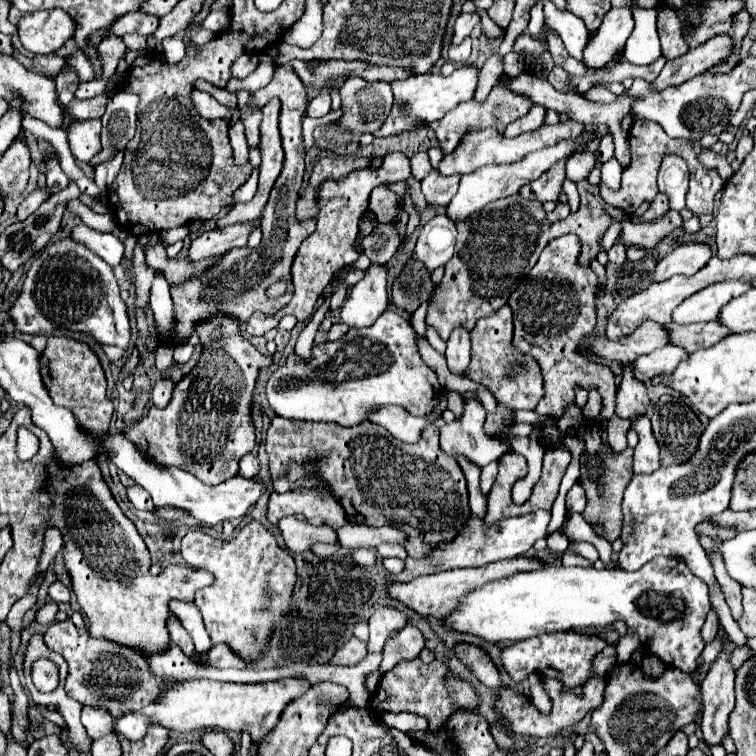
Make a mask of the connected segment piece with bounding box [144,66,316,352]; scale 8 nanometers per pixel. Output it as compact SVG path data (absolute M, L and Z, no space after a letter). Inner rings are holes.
M278 66L274 68L274 78L268 86L260 88L254 94L254 104L256 106L264 106L270 98L280 98L282 102L282 112L280 112L280 134L282 134L282 144L284 144L284 152L286 152L286 160L284 160L284 168L282 174L278 176L272 192L270 192L270 200L262 212L262 242L258 248L232 248L230 252L226 252L222 256L222 260L218 260L218 264L214 264L214 268L210 268L210 272L206 272L206 276L196 276L194 280L186 280L182 284L172 286L172 302L174 302L174 328L162 336L156 328L148 328L148 334L144 336L144 344L148 352L156 352L156 348L160 344L170 344L170 346L178 346L184 344L196 330L198 324L202 324L202 320L210 320L210 316L234 316L234 320L238 320L240 324L246 324L250 320L250 316L254 312L262 312L264 316L272 316L274 312L278 312L280 308L284 308L294 294L292 288L292 276L290 276L290 266L294 262L294 256L302 244L302 240L306 240L306 236L310 236L316 228L316 220L306 220L306 222L298 222L296 214L294 214L294 206L296 200L300 196L300 186L302 186L302 176L304 176L304 144L302 144L302 116L306 112L308 106L308 92L302 84L302 80L298 78L298 74L292 72L290 66ZM286 278L288 282L288 290L284 296L280 296L278 300L268 300L266 296L266 288L270 284L274 284L276 280Z

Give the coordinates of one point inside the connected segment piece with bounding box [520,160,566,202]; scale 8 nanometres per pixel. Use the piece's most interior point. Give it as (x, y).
(547, 187)

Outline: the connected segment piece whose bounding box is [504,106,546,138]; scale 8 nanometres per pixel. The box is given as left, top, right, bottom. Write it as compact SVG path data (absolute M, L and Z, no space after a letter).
M534 106L534 108L530 108L530 112L528 112L524 118L518 118L516 122L512 122L512 124L506 126L504 136L506 136L506 138L514 138L514 136L518 136L518 134L532 132L534 128L540 128L542 122L544 122L544 112L546 112L544 106Z

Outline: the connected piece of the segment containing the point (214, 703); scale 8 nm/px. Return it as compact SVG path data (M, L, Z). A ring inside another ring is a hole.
M286 678L278 682L266 682L266 684L226 684L226 682L212 682L212 680L184 680L184 682L172 682L166 684L168 688L160 692L158 700L154 700L144 710L128 712L122 718L116 720L114 732L124 736L130 742L142 740L146 736L148 728L158 724L172 732L194 732L194 730L226 730L226 732L242 732L246 730L256 744L270 732L270 728L276 726L276 720L280 718L286 704L306 692L310 684L302 678Z

